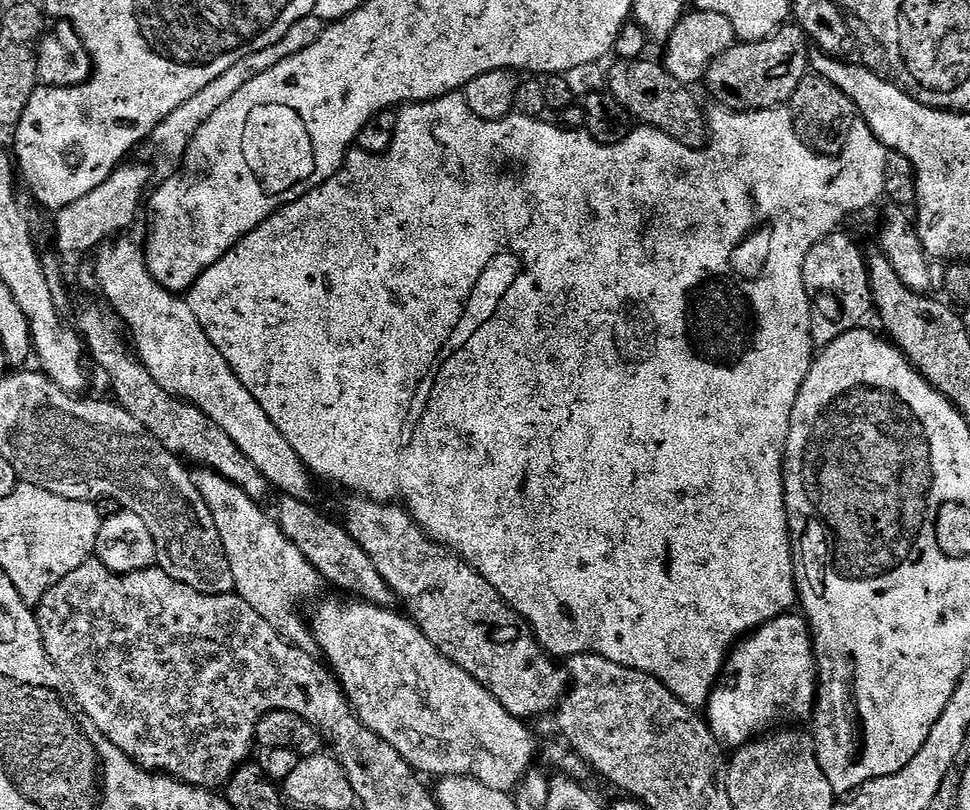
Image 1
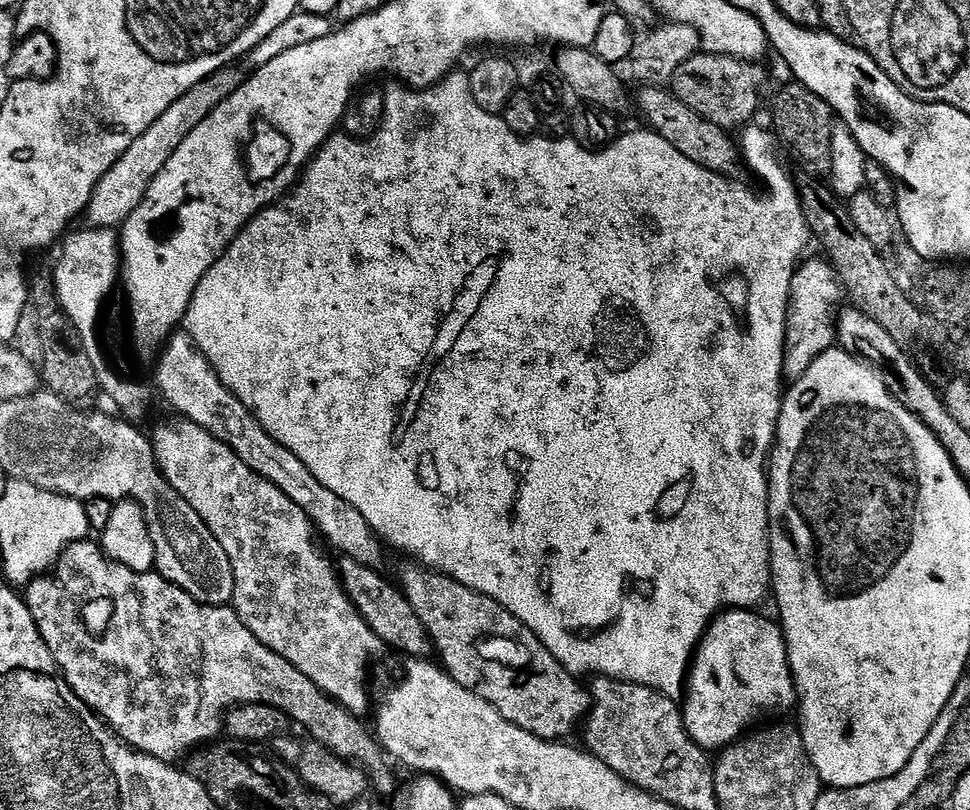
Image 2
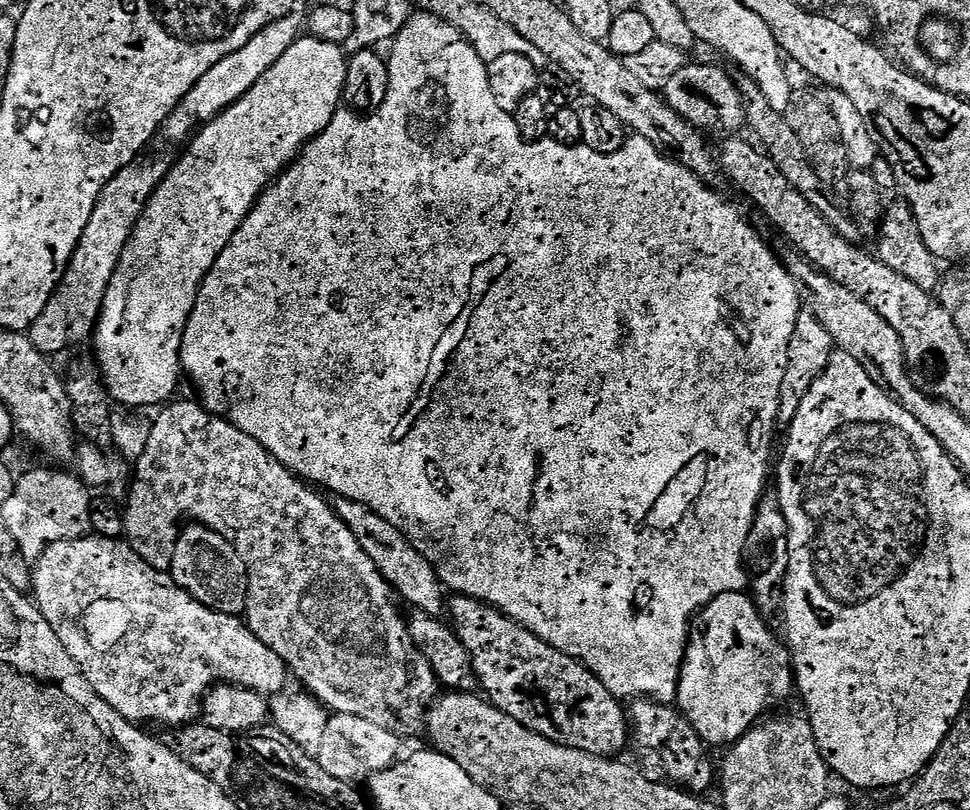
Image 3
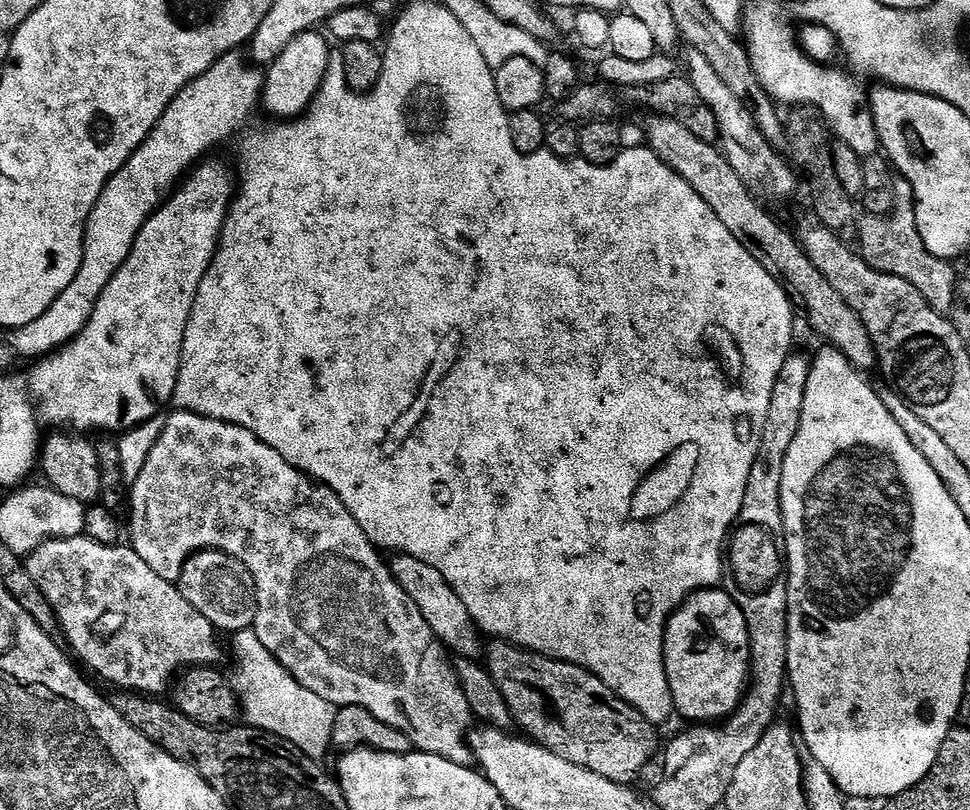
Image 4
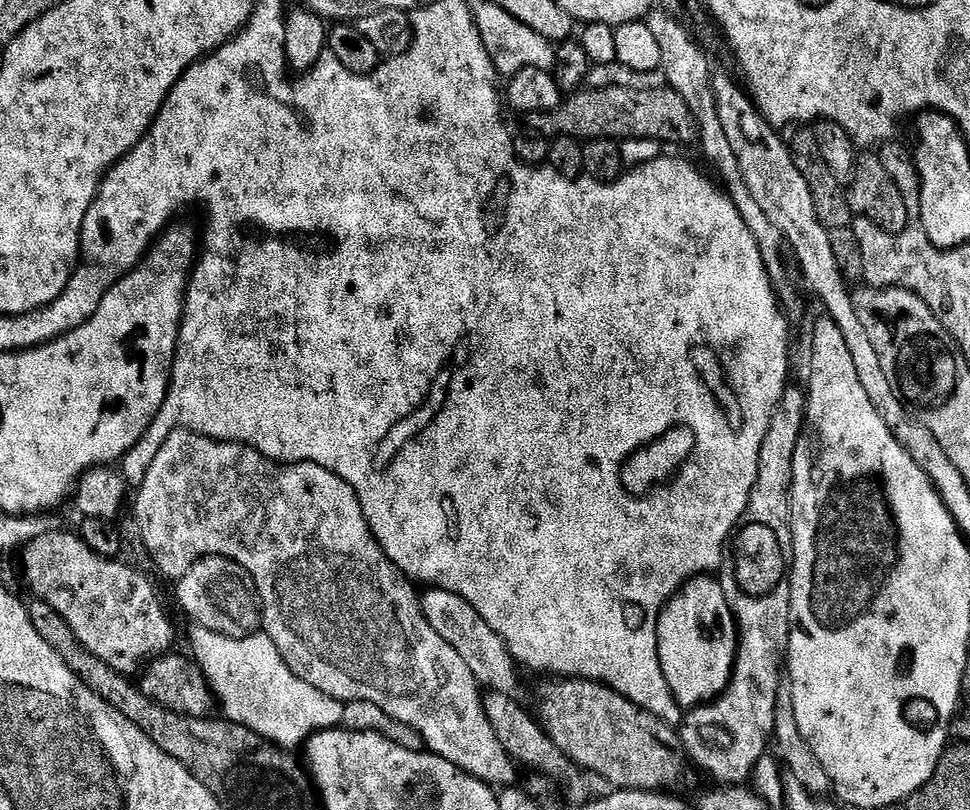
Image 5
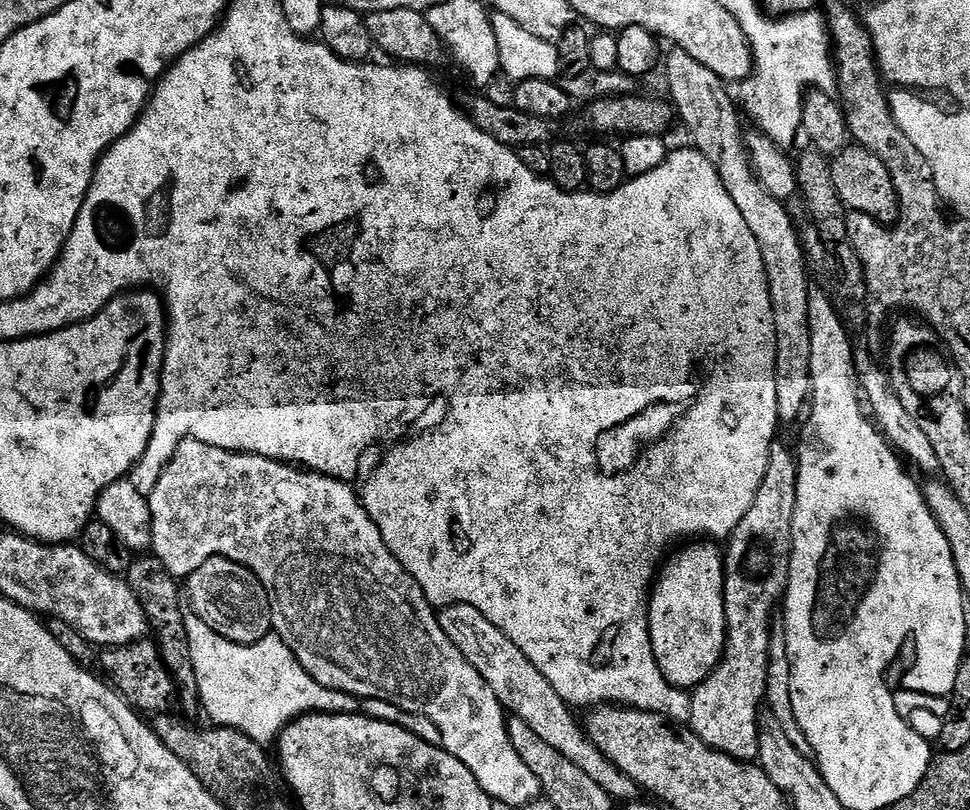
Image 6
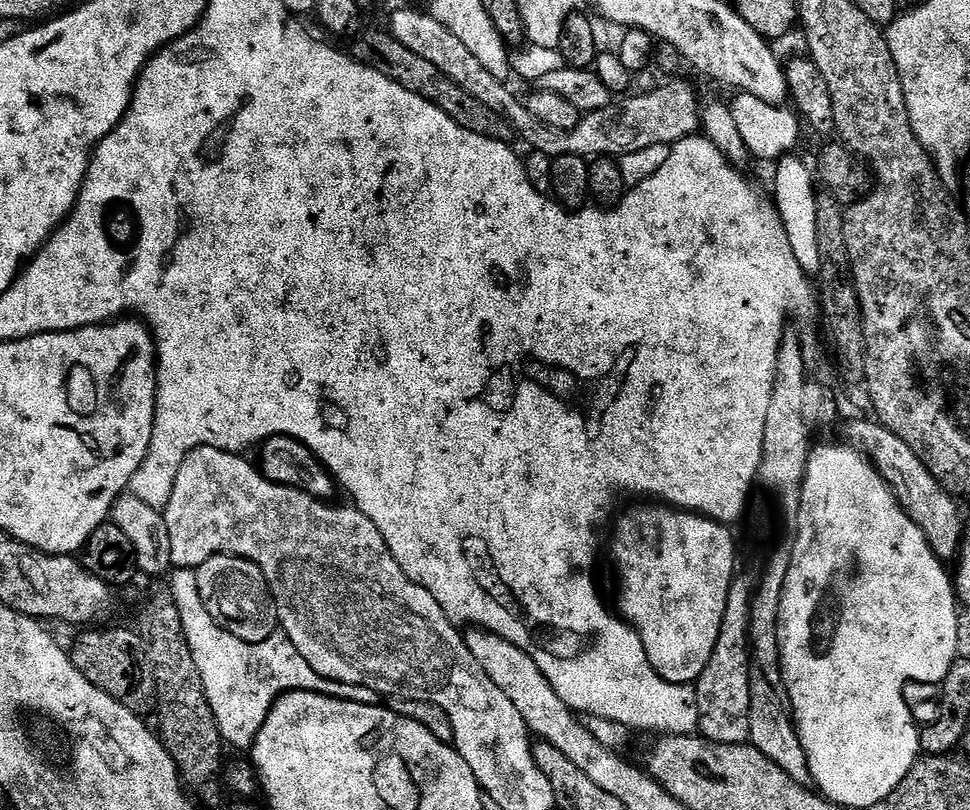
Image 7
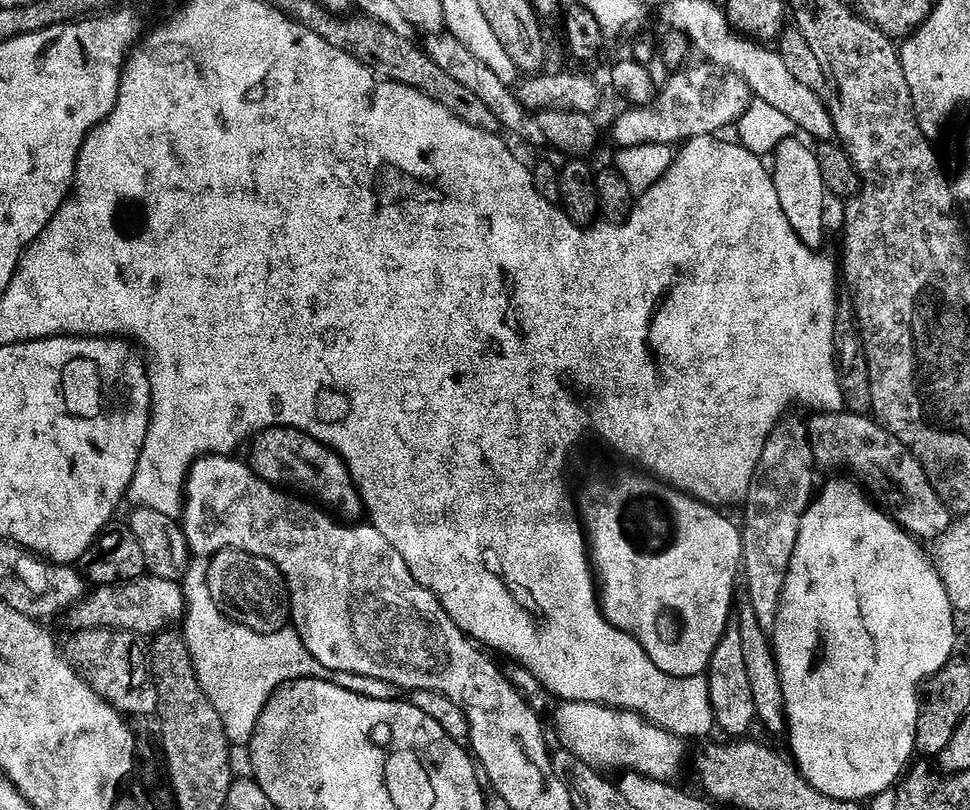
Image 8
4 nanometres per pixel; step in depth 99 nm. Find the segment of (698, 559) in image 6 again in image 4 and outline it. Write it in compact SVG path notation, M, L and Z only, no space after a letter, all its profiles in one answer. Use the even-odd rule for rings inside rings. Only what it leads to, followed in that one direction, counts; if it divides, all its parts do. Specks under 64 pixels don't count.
M715 587L705 588L703 592L693 592L692 595L673 612L664 631L664 669L668 675L668 685L670 686L670 694L672 695L672 707L679 715L681 712L686 719L692 720L688 722L723 722L736 711L736 707L740 704L740 701L744 699L744 693L750 684L752 649L748 638L746 618L742 614L740 607L728 597L727 591Z

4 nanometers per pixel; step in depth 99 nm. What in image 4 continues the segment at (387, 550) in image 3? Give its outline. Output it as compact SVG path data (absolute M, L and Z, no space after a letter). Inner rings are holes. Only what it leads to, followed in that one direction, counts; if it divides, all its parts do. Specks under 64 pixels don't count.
M396 554L391 558L393 559L390 560L392 577L399 582L402 590L406 590L406 594L410 594L414 606L418 606L418 610L422 610L422 618L426 618L426 626L430 626L430 630L434 630L436 639L444 645L449 653L457 652L455 654L457 657L479 657L482 652L482 646L480 648L481 633L478 631L472 615L468 613L466 606L458 598L458 594L454 594L454 590L446 582L446 578L442 578L442 574L438 574L438 570L434 570L434 566L413 556Z

